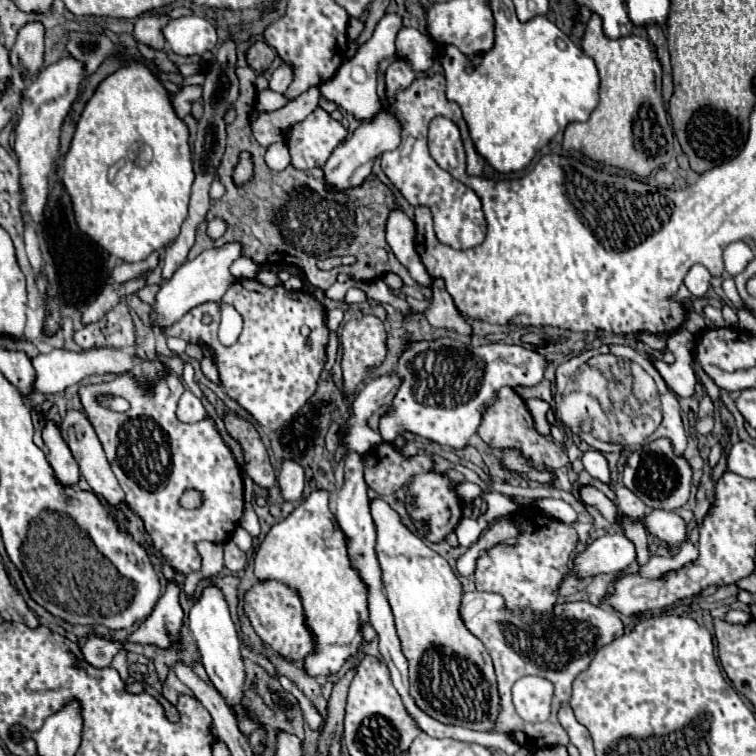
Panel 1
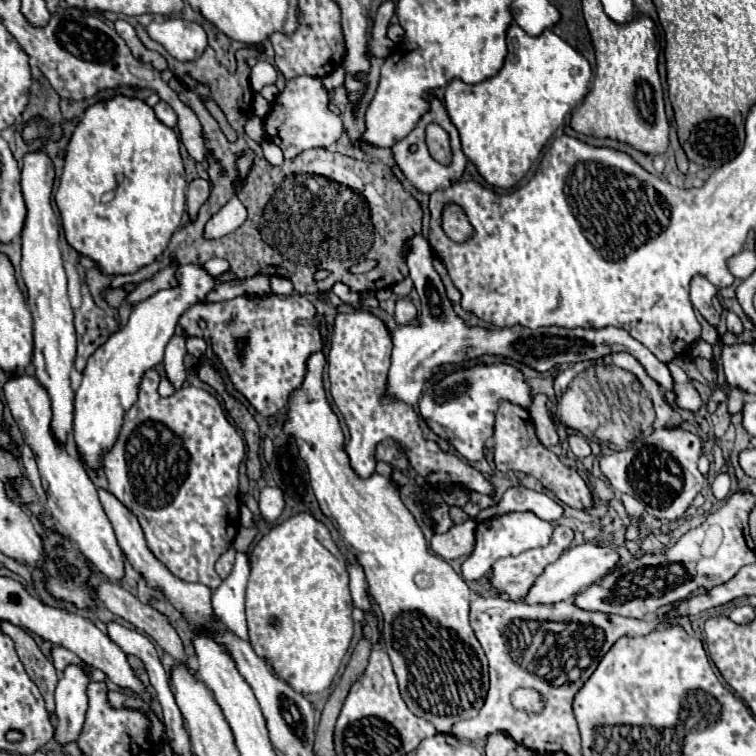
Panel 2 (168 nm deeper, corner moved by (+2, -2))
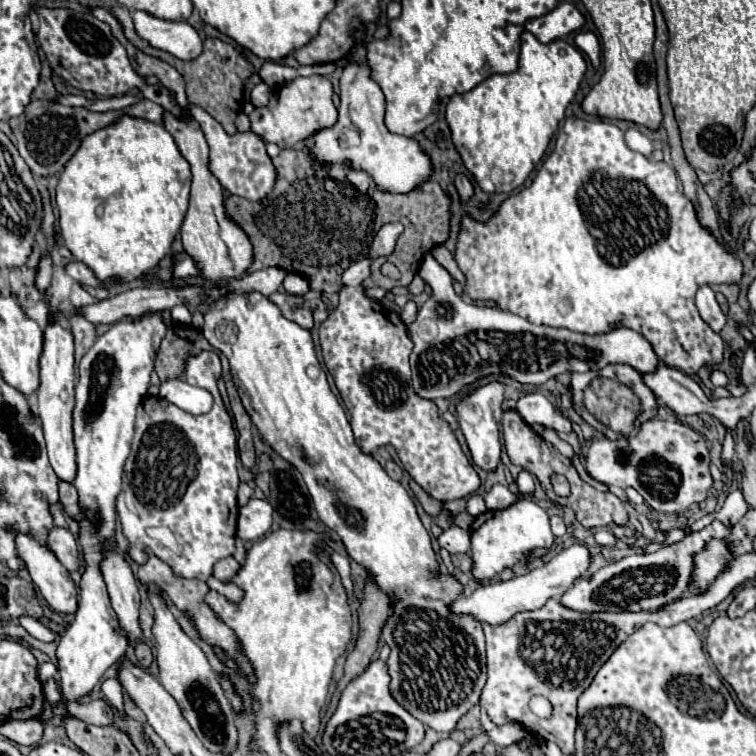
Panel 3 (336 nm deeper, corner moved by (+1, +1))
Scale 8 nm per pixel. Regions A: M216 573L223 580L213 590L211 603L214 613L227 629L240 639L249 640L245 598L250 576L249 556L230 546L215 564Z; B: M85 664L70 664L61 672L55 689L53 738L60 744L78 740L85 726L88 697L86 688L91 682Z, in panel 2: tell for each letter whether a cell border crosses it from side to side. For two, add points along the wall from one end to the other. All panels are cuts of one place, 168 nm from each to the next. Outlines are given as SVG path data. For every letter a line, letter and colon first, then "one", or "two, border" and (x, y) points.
A: two, border (237, 552), (234, 556), (230, 572), (222, 579)
B: one

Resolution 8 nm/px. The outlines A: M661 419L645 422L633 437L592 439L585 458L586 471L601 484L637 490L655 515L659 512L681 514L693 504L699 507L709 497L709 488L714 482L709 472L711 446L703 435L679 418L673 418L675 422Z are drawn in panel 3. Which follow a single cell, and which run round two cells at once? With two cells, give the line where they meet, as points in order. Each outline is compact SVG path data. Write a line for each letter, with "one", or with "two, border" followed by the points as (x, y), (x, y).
A: one

